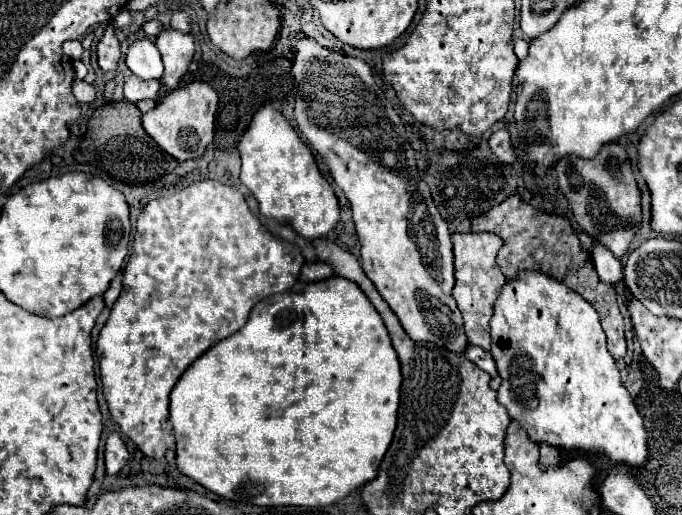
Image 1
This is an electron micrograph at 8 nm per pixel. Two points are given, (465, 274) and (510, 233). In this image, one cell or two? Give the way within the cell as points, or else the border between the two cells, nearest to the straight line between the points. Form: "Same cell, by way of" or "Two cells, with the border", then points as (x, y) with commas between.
Two cells, with the border (471, 231), (497, 234), (502, 238), (503, 246), (498, 252), (496, 262), (507, 279)

